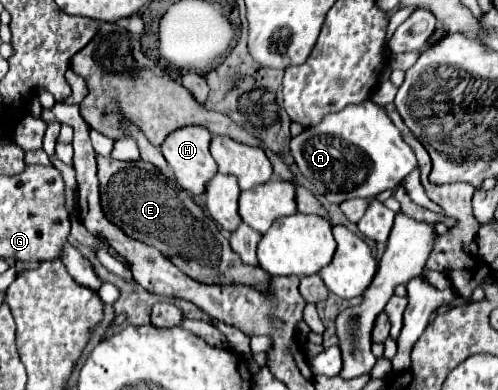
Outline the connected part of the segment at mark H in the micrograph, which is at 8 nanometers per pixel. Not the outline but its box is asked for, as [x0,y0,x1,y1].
[160,126,218,194]

